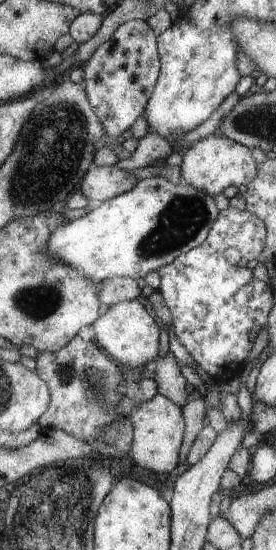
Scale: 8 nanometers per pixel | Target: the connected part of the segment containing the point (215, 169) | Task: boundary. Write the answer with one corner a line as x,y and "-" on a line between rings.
210,135
198,140
182,156
181,183
192,186
196,190
202,190
213,197
224,192
228,186
243,189
246,184
250,184
256,178
259,172
259,166
252,158
252,150
224,136

